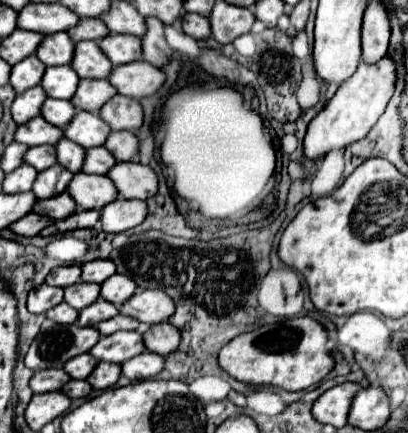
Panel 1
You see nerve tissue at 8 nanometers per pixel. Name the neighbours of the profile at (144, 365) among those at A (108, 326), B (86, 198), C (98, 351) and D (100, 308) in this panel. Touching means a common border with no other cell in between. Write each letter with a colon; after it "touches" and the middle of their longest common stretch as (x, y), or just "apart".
A: apart
B: apart
C: touches (132, 356)
D: apart

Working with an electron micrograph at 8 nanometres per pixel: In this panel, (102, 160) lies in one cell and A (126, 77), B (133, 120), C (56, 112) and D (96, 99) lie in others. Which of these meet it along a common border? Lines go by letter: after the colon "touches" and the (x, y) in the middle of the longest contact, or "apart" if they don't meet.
A: apart
B: apart
C: apart
D: apart

